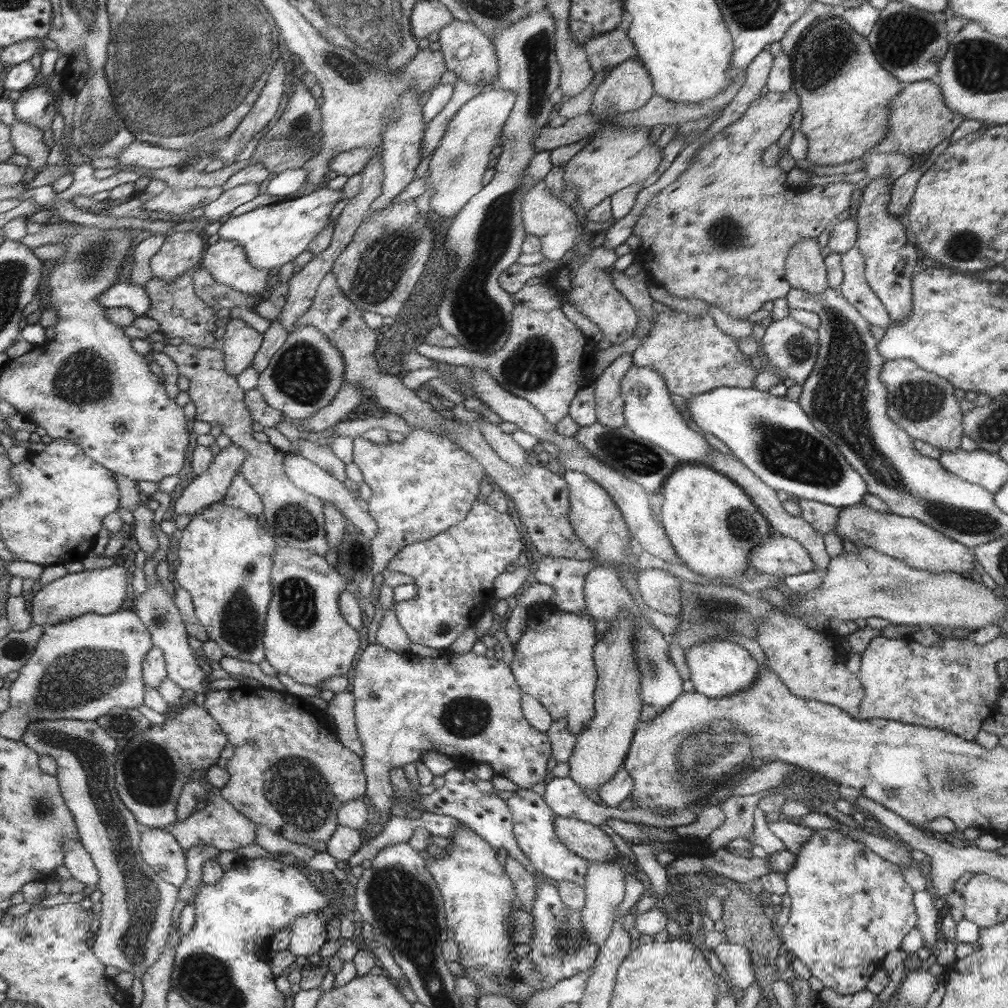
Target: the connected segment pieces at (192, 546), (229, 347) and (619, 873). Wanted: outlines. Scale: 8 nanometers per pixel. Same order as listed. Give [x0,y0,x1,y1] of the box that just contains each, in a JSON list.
[[175,501,280,663],[219,318,263,374],[581,860,626,944]]

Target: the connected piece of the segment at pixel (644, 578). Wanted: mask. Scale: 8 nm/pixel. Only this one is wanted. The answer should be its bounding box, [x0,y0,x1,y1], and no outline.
[638,568,681,616]

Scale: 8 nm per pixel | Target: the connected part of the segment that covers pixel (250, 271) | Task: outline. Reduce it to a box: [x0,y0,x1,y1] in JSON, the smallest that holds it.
[200,240,270,298]

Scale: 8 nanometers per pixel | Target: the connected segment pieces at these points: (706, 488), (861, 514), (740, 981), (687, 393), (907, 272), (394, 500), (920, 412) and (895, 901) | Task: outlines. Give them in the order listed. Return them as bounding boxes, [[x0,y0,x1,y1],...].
[[661,464,770,582],[832,504,975,577],[713,940,754,990],[632,310,758,399],[856,176,918,324],[353,427,486,598],[882,359,962,452],[777,830,916,995]]

